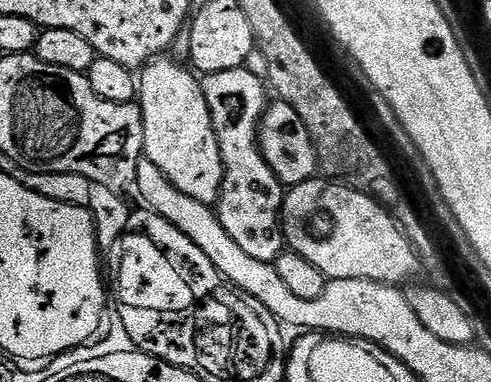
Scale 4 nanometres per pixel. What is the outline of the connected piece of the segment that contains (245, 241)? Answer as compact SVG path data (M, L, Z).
M245 66L231 68L227 72L215 72L206 74L203 78L205 95L207 96L207 108L211 112L213 127L217 138L223 147L225 159L225 179L221 185L221 197L215 203L217 219L227 228L227 236L247 252L247 256L260 262L276 263L278 257L285 253L287 243L285 240L285 228L281 216L281 209L285 206L287 187L275 176L275 172L267 164L267 160L261 151L259 135L261 133L261 120L265 117L267 107L271 102L271 90L266 79L255 76Z

